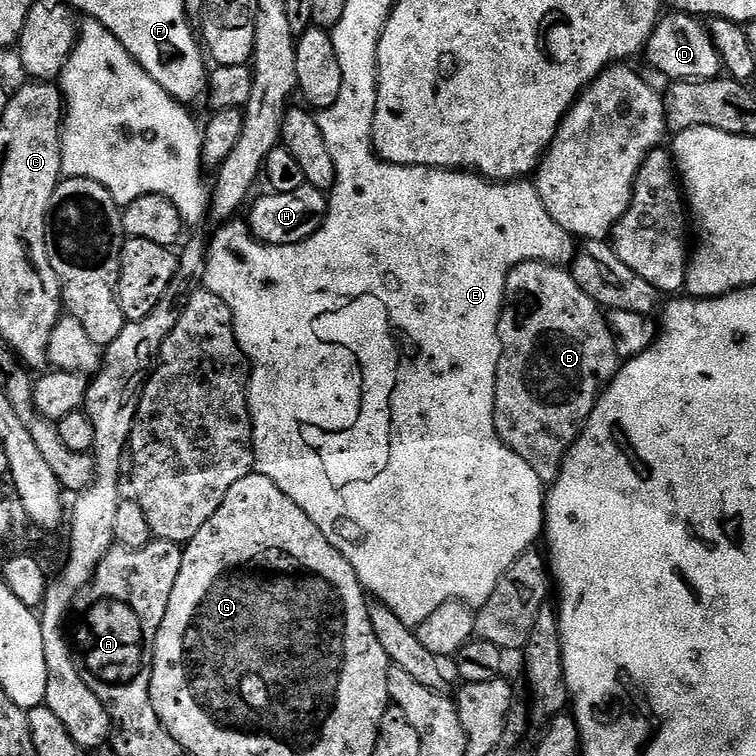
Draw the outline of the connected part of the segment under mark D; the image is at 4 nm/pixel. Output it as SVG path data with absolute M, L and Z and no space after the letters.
M669 11L661 15L646 49L647 67L662 70L674 82L677 80L715 80L721 75L722 63L703 19L686 12Z

